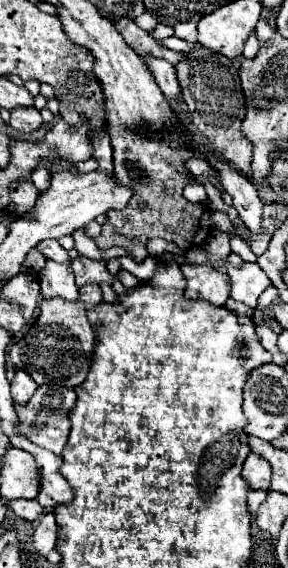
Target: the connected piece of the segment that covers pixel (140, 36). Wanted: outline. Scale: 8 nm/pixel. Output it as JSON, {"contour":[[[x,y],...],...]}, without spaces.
{"contour":[[[121,19],[121,21],[115,21],[115,27],[117,27],[117,31],[123,35],[123,39],[127,41],[127,45],[129,45],[135,53],[139,53],[141,57],[143,57],[145,53],[153,53],[155,57],[165,59],[165,61],[171,61],[173,65],[177,65],[179,61],[183,61],[183,53],[169,51],[169,49],[161,47],[161,45],[157,43],[157,39],[151,37],[147,31],[139,29],[139,27],[135,25],[135,21],[131,21],[131,19]]]}

